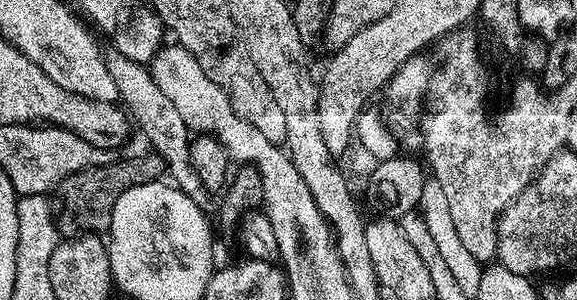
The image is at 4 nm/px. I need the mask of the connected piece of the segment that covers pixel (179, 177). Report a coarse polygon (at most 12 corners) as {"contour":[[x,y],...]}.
{"contour":[[116,51],[105,62],[120,104],[172,184],[200,209],[189,158],[191,130],[142,62]]}

